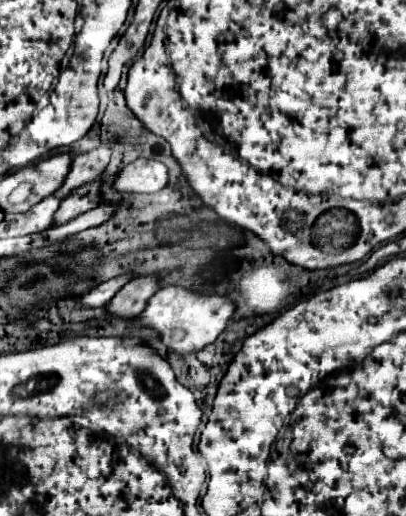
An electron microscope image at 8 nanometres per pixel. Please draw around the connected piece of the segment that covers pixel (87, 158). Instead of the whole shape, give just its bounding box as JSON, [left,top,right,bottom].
[54,143,112,199]

